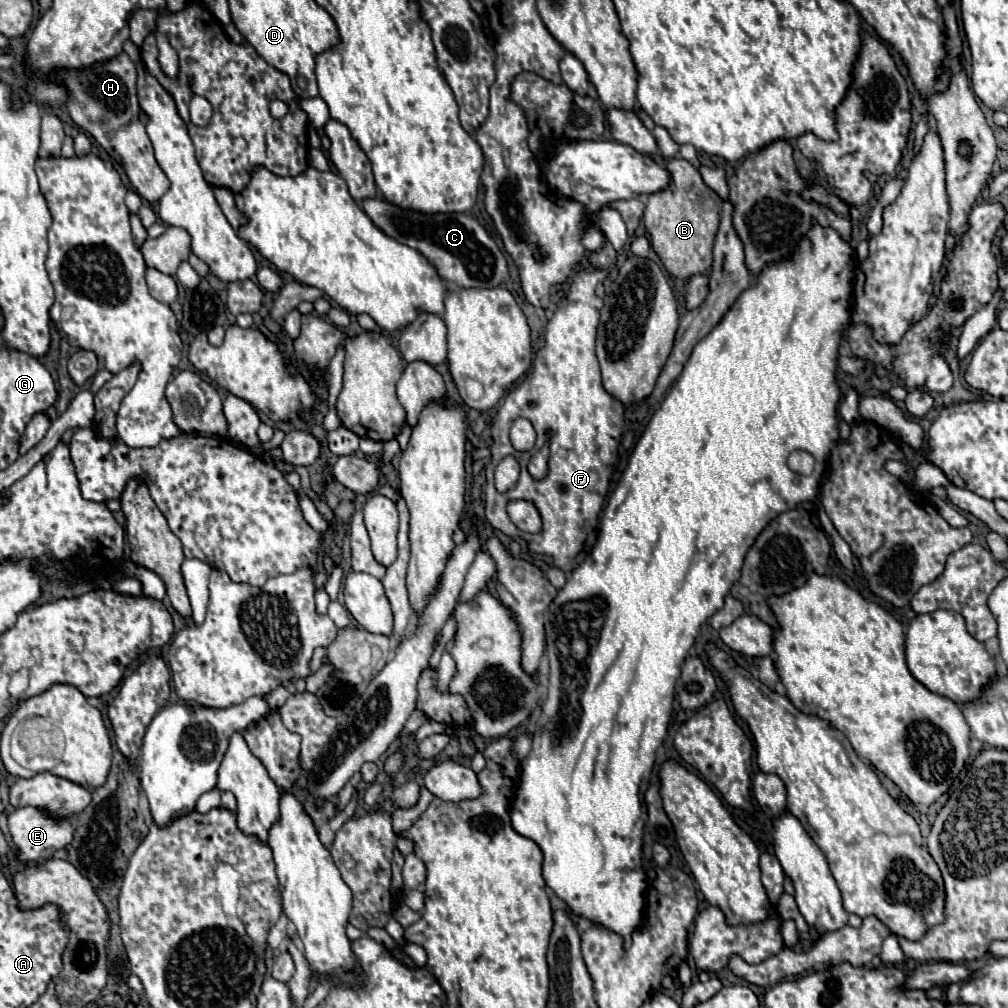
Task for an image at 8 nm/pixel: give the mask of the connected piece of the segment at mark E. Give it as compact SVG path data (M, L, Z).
M31 806L17 808L9 816L9 832L21 862L47 860L73 836L69 822L57 822Z

